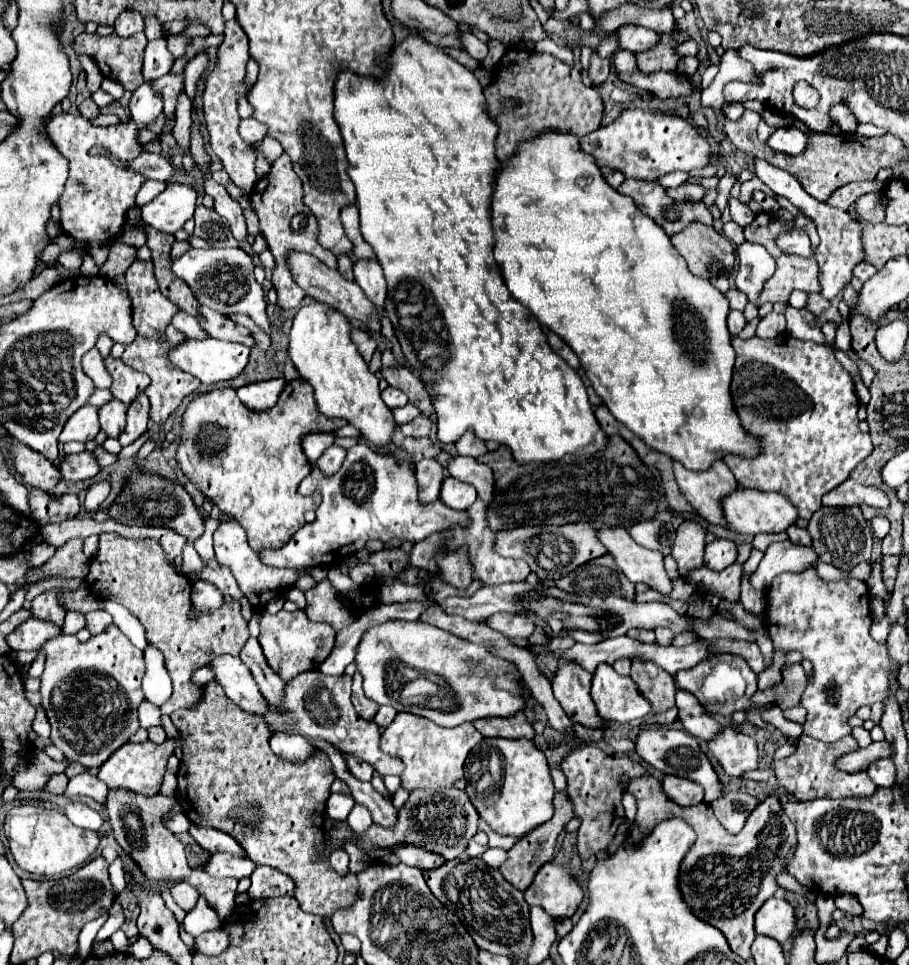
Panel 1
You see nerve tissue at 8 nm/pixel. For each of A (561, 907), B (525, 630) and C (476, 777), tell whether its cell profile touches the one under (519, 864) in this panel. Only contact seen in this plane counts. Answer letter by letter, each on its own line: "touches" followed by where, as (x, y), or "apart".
A: touches (535, 874)
B: apart
C: touches (544, 822)

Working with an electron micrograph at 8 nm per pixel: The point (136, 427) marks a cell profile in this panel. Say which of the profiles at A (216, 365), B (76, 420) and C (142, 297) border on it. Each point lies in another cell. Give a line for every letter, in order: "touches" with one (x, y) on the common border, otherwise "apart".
A: apart
B: apart
C: touches (149, 403)

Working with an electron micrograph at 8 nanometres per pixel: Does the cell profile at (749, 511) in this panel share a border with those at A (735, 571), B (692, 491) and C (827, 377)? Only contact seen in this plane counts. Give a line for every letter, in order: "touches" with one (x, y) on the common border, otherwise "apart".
A: apart
B: touches (722, 507)
C: touches (774, 492)

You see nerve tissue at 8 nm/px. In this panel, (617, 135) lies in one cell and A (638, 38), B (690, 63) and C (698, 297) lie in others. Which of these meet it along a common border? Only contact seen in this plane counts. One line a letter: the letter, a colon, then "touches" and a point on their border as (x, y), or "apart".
A: apart
B: apart
C: touches (588, 153)

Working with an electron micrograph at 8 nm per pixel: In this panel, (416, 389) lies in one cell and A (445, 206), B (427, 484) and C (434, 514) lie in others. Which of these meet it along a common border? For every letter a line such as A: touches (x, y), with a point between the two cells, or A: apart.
A: touches (424, 386)
B: apart
C: apart

